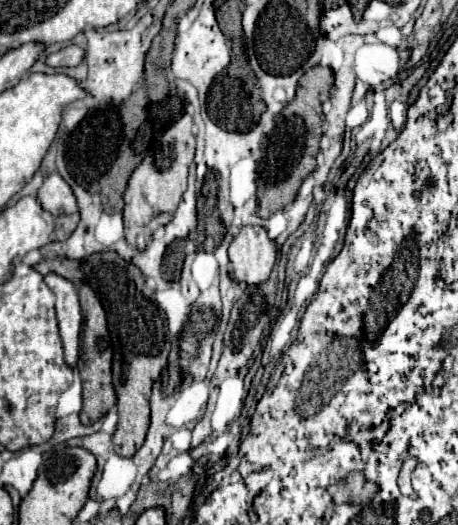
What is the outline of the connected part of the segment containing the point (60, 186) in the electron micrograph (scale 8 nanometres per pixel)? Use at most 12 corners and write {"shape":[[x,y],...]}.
{"shape":[[50,173],[38,201],[56,217],[78,211],[76,197],[58,173]]}

